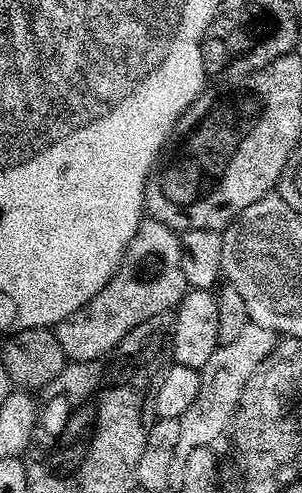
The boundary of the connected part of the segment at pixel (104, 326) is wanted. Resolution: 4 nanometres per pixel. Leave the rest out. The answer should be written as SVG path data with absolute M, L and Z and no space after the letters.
M149 216L143 217L136 228L136 236L132 236L124 252L118 271L108 284L104 284L88 304L76 308L72 316L60 320L53 327L66 359L91 362L103 358L114 351L116 344L120 344L136 324L144 324L144 320L152 320L152 316L170 314L177 307L188 289L184 272L180 269L179 237L179 231L168 228L168 224L160 224L160 220Z

